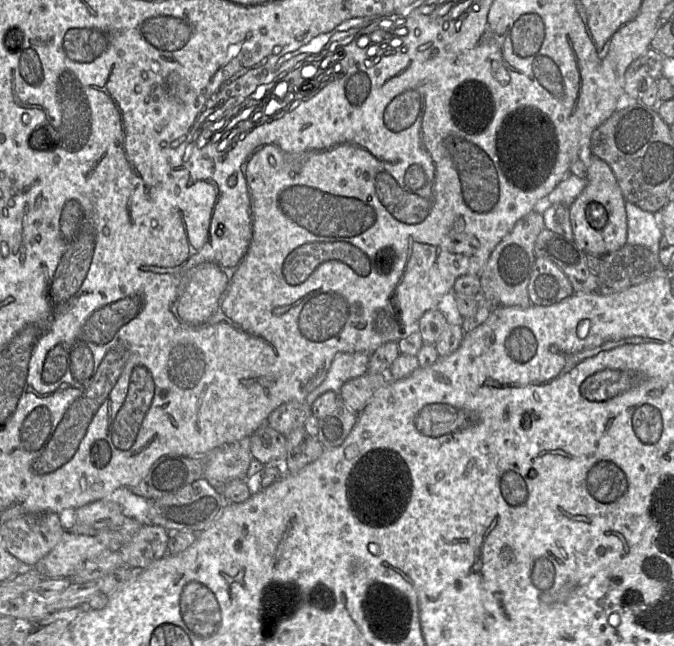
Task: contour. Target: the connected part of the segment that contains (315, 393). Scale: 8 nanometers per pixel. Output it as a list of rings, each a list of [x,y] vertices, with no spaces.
[[[338,353],[330,366],[324,381],[306,397],[311,406],[314,401],[327,391],[338,394],[342,386],[349,380],[360,377],[368,371],[369,356],[366,353]]]

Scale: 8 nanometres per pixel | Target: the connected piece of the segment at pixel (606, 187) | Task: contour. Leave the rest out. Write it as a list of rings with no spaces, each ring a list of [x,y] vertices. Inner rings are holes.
[[[591,155],[587,166],[587,185],[569,207],[575,243],[586,253],[598,257],[614,252],[626,244],[627,216],[625,198],[616,177],[603,160]]]

